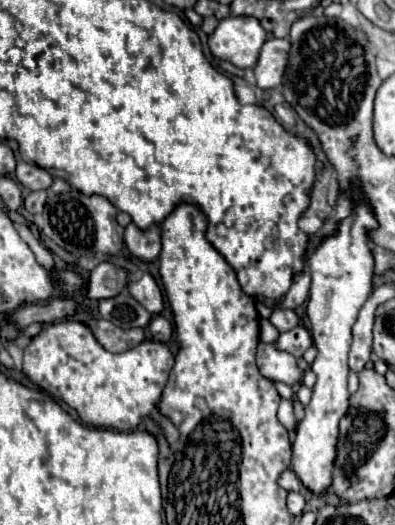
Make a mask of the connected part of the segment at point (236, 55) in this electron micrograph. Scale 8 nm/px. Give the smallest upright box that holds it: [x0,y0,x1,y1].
[210,16,268,68]

